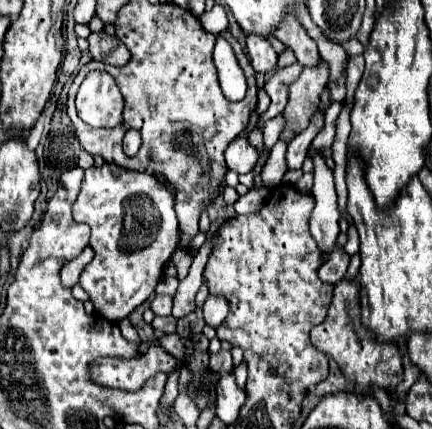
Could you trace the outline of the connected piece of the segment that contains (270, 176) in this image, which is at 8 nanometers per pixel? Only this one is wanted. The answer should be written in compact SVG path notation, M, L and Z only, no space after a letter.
M278 139L270 151L270 157L268 157L264 169L262 169L262 185L276 187L282 181L284 173L288 171L286 149L288 149L288 143L282 143L282 139Z

